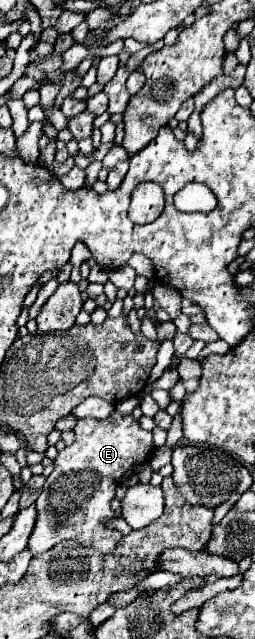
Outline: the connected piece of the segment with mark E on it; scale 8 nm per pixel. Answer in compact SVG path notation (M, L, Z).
M113 412L107 420L85 418L75 426L75 442L59 452L53 464L53 472L43 484L39 498L35 500L37 522L27 542L27 550L37 556L51 550L63 540L77 540L89 550L109 554L121 540L121 532L109 528L107 522L115 518L111 500L119 480L139 462L149 460L153 452L153 434L143 430L139 422L129 414L121 416Z

